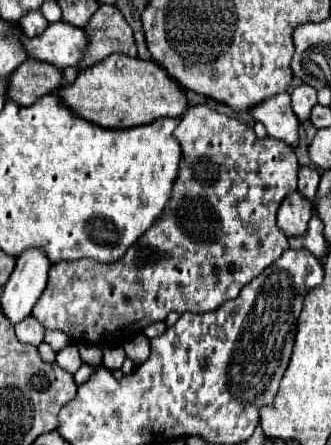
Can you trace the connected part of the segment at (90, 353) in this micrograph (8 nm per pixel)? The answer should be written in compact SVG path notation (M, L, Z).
M82 343L80 345L80 359L82 359L84 365L96 367L98 363L102 363L102 347L94 345L94 343L90 343L90 345Z

